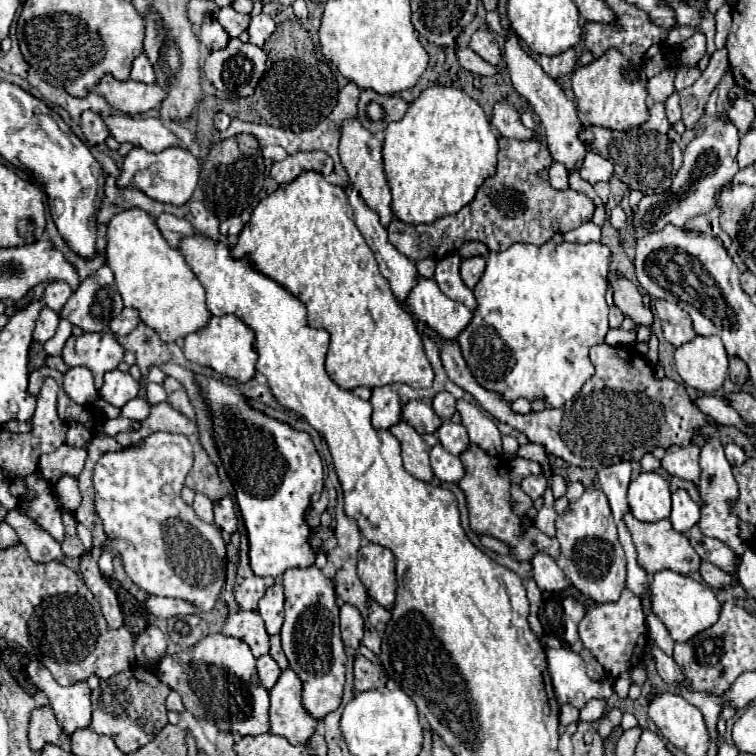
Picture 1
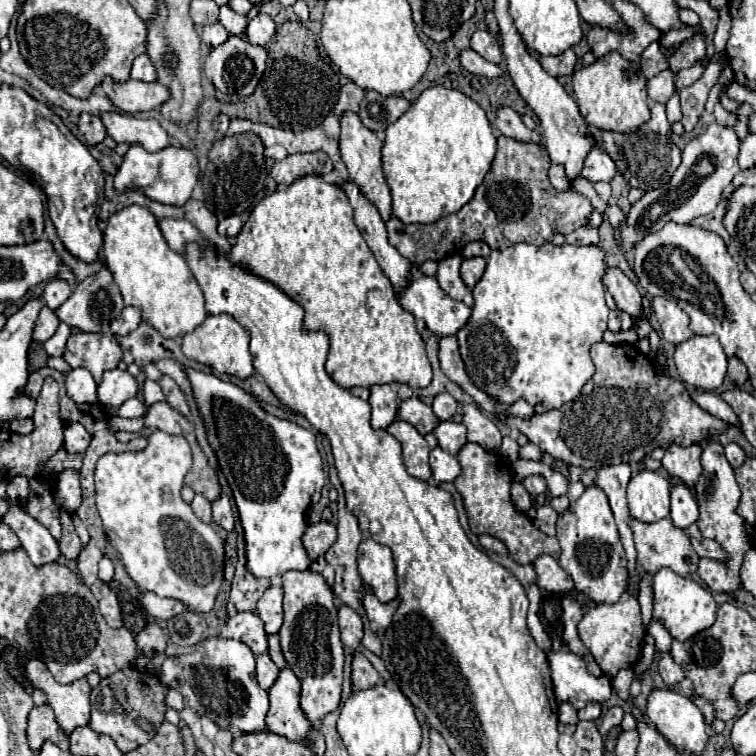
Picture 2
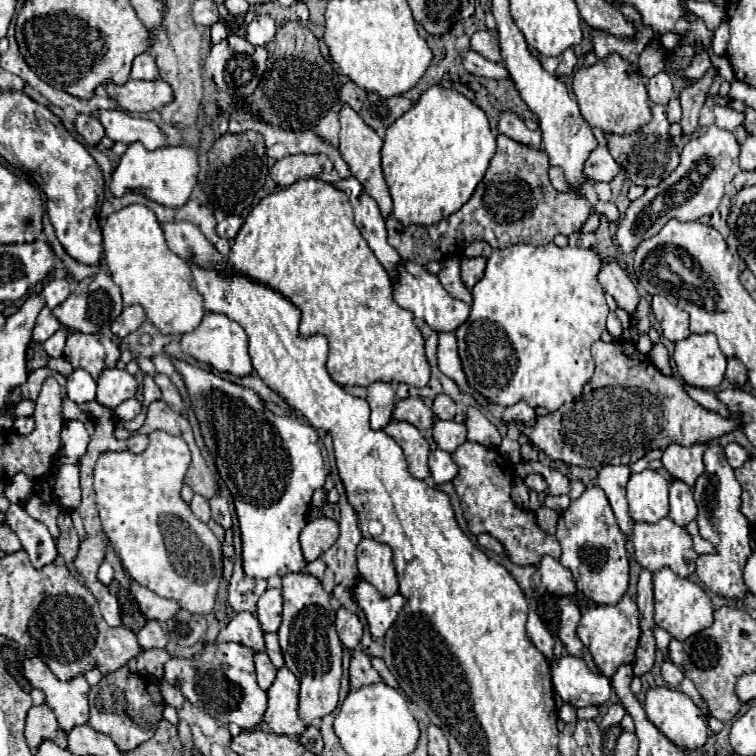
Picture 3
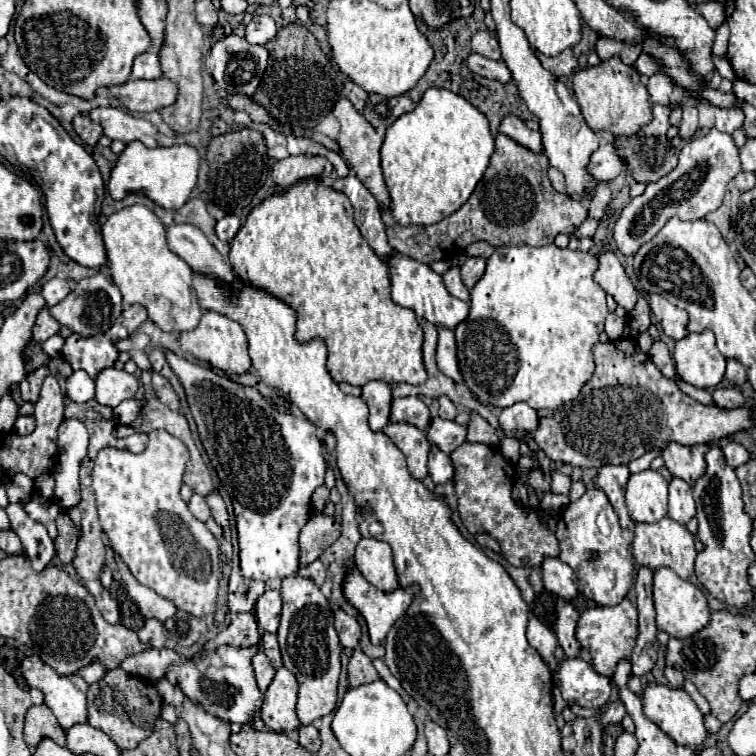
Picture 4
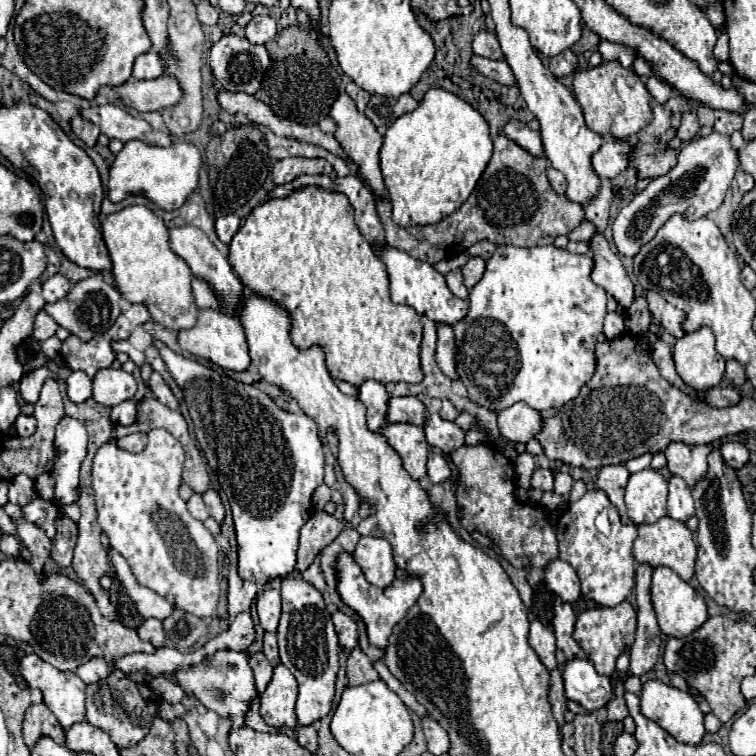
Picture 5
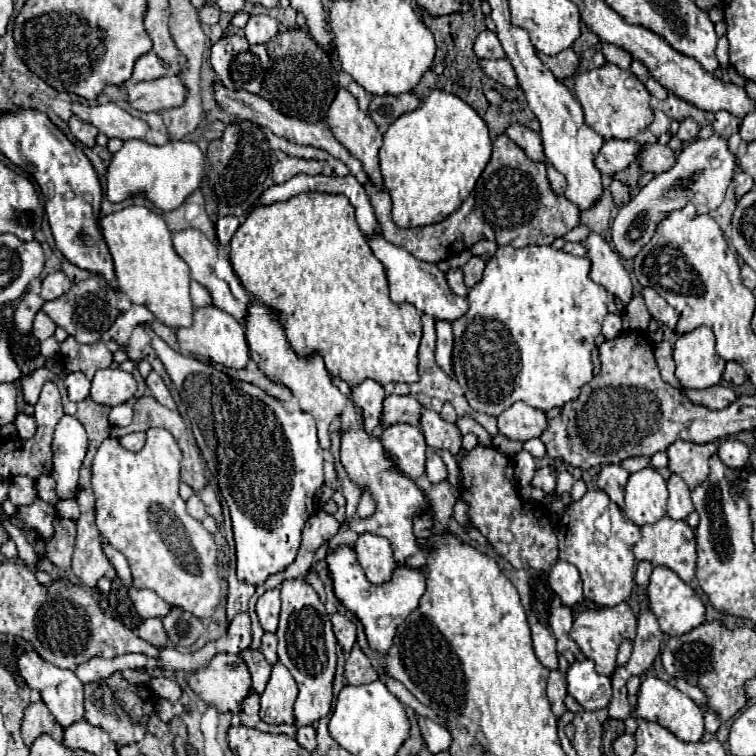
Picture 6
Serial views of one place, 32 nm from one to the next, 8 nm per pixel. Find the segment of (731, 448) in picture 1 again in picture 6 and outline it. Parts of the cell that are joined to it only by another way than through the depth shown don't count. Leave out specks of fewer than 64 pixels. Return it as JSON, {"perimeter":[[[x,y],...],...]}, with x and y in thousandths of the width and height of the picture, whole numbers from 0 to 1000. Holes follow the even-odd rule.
{"perimeter":[[[955,582],[947,601],[968,622],[981,622],[989,614],[989,590],[979,582]]]}

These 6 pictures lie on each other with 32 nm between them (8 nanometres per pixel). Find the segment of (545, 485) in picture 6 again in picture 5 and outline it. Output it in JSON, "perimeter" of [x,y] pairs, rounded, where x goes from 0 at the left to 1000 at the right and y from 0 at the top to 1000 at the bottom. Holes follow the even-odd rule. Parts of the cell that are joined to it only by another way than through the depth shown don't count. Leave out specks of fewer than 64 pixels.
{"perimeter":[[[709,619],[706,630],[704,630],[704,646],[730,651],[730,646],[733,646],[733,624],[728,619]]]}

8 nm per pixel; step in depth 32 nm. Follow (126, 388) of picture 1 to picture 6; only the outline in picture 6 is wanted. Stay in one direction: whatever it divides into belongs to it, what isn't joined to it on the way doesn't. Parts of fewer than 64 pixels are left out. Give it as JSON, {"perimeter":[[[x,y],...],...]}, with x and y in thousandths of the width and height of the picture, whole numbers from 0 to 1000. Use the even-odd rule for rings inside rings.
{"perimeter":[[[156,487],[130,489],[122,500],[119,526],[127,534],[138,537],[156,537],[169,532],[180,519],[180,503],[175,495],[161,492]]]}

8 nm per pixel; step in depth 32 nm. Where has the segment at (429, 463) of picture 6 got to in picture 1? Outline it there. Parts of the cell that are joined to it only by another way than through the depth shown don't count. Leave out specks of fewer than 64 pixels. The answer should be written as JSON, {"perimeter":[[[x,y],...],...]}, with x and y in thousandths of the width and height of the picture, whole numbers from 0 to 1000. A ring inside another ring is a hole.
{"perimeter":[[[577,587],[569,598],[569,614],[574,622],[574,630],[582,638],[606,638],[614,630],[614,619],[606,603],[598,603],[595,598],[587,598],[582,587]]]}

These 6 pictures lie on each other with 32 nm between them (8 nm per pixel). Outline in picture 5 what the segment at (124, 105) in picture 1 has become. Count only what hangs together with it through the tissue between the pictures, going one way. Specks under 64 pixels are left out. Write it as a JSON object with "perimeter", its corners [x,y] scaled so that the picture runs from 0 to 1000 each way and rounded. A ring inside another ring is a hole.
{"perimeter":[[[212,101],[206,106],[169,106],[153,116],[169,143],[183,148],[217,146],[233,140],[241,130],[241,116],[230,101]]]}

